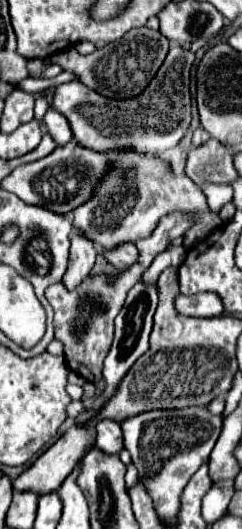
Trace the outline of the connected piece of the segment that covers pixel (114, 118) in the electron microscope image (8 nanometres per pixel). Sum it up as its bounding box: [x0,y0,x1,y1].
[52,44,194,154]

